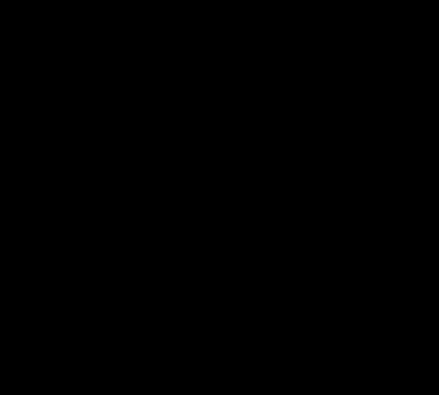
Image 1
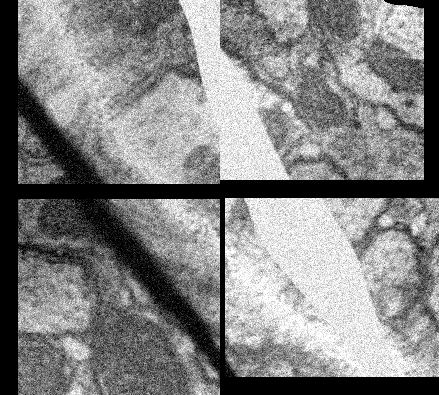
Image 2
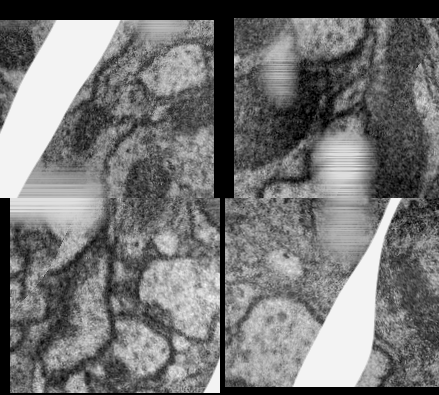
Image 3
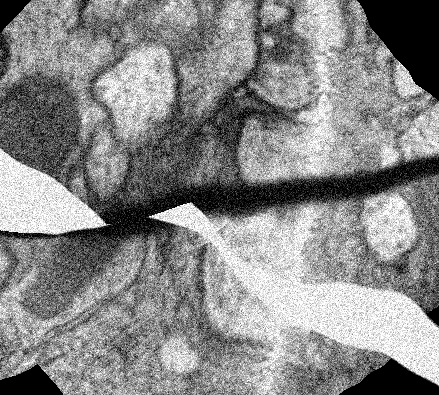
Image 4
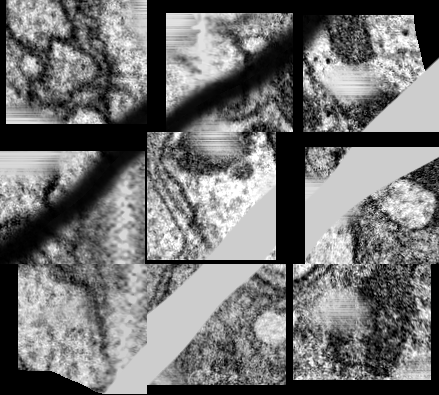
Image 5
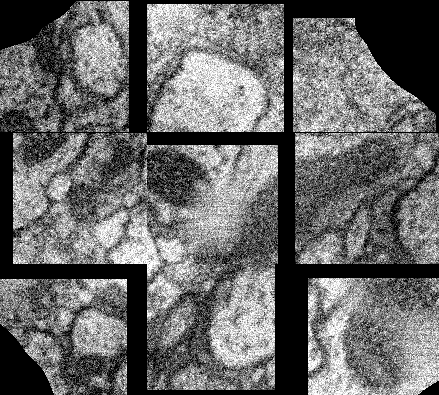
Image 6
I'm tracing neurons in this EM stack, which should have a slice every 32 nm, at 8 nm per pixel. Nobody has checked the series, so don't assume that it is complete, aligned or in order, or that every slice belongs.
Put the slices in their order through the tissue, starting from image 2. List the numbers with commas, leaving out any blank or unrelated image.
2, 5, 4, 3, 6

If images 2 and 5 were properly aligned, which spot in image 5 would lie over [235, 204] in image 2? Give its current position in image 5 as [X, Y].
[233, 120]

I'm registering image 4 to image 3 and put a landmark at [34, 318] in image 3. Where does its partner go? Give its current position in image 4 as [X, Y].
[196, 14]

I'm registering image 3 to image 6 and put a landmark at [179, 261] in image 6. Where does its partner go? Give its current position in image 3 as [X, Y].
[155, 242]

